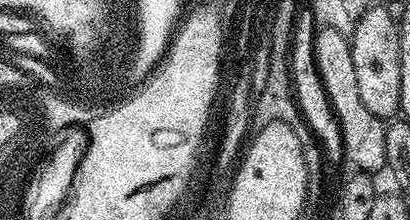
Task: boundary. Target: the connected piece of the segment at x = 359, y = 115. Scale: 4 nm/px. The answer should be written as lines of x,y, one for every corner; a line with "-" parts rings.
318,27
313,37
314,63
317,64
318,74
321,76
322,86
325,87
326,96
333,108
334,118
341,127
344,159
349,164
353,163
355,166
353,168
362,173
376,174
375,172
380,168
386,167
387,124
382,117
371,114
371,110
367,110
363,97
359,95
359,82
355,78
355,62
351,62
349,42
350,37
346,33

